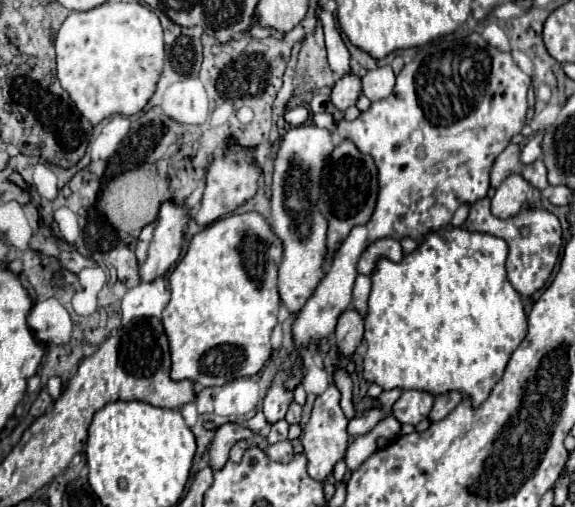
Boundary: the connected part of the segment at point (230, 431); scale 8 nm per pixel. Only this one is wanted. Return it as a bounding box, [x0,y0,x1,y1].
[208,422,254,470]

